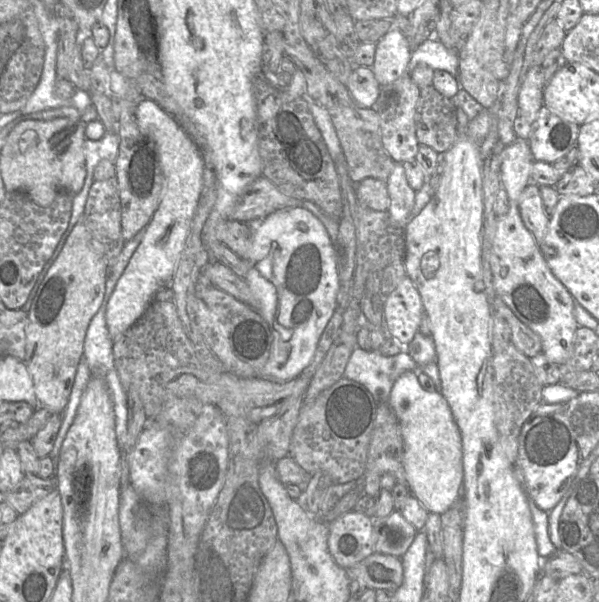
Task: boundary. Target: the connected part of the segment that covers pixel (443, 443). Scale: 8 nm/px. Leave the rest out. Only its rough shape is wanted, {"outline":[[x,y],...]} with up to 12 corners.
{"outline":[[414,371],[387,403],[407,487],[441,516],[461,499],[462,437]]}

